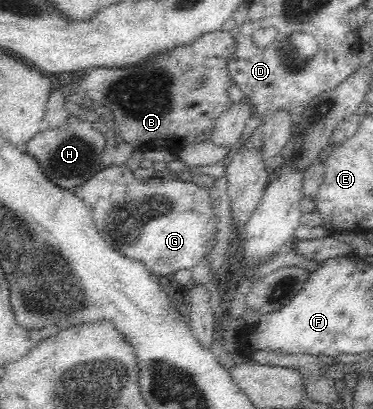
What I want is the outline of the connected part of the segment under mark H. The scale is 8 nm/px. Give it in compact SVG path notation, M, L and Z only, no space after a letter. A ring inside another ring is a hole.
M71 116L66 126L43 129L23 145L23 153L33 157L48 181L60 189L75 189L106 168L102 161L105 136L93 128L88 120Z

